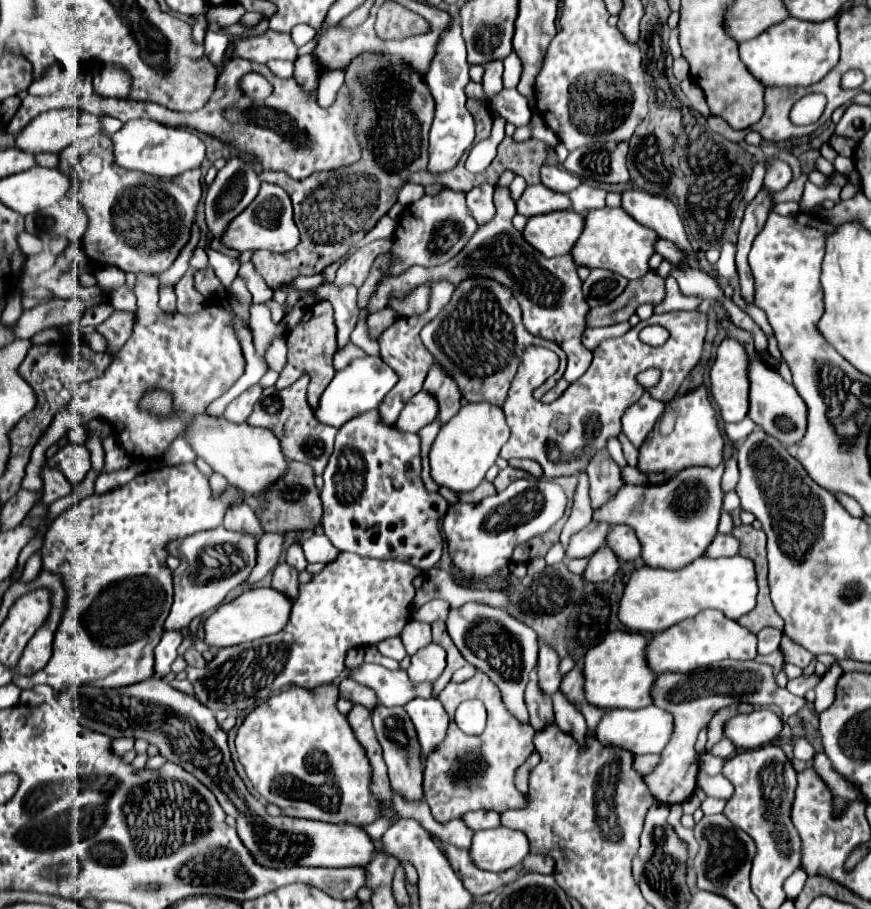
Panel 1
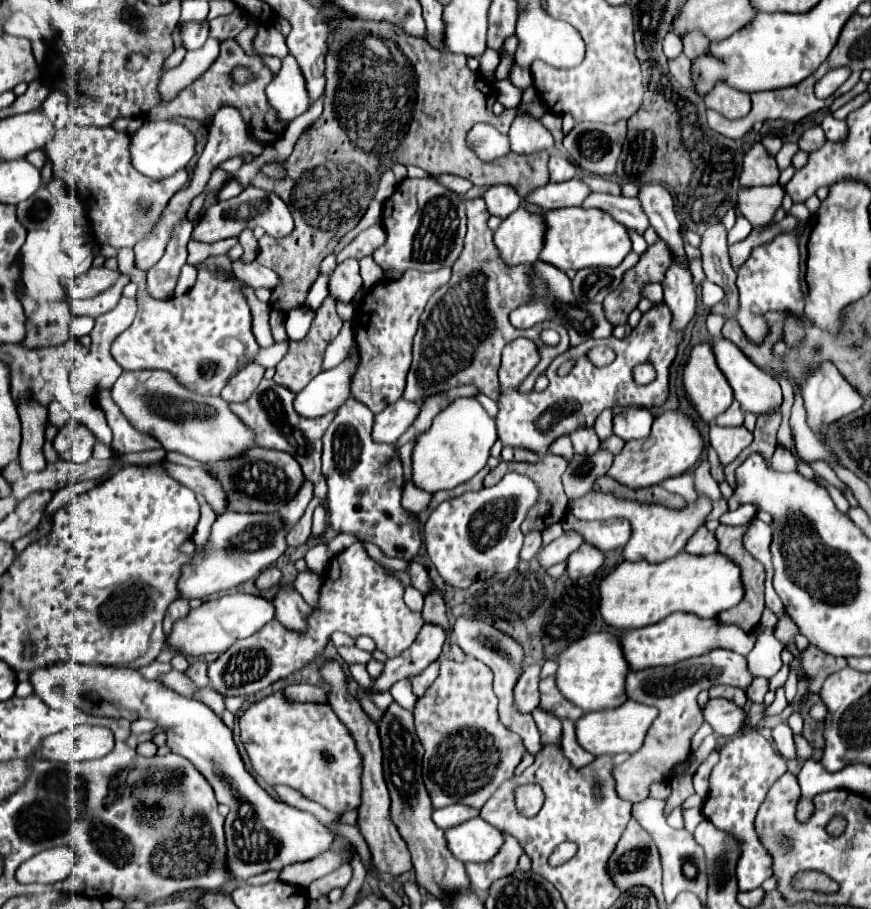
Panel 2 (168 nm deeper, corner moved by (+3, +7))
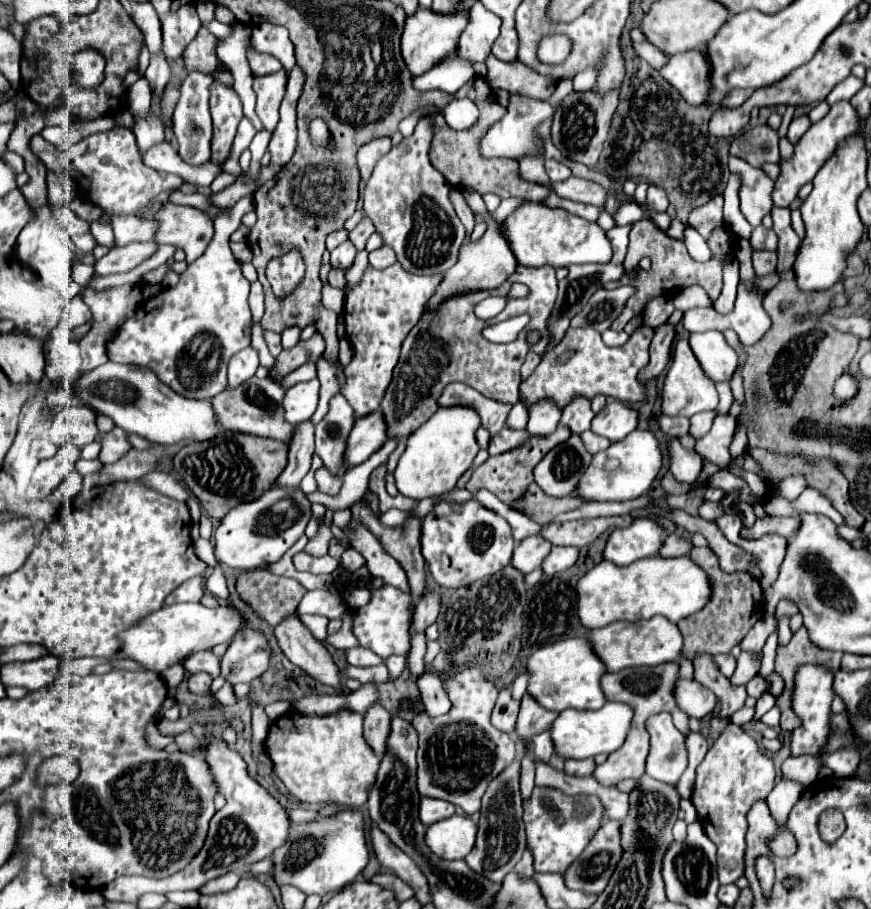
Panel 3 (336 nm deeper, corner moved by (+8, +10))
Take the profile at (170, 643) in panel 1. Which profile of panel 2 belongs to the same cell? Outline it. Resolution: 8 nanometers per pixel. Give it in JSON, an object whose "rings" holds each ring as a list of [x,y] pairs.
{"rings":[[[179,597],[177,601],[173,601],[173,603],[169,605],[167,617],[165,617],[165,621],[163,621],[163,629],[165,629],[165,633],[169,633],[169,627],[171,627],[171,623],[173,623],[177,617],[185,617],[185,613],[189,613],[189,611],[191,611],[191,607],[189,607],[189,599]]]}

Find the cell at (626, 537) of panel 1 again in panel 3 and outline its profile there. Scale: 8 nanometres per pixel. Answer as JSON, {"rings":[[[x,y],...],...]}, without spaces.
{"rings":[[[608,516],[608,518],[584,518],[574,522],[562,522],[562,524],[550,524],[548,528],[542,528],[542,536],[550,540],[556,546],[590,546],[600,534],[604,534],[608,528],[626,528],[632,522],[632,516]]]}

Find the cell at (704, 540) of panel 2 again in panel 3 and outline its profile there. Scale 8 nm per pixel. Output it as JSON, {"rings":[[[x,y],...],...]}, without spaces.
{"rings":[[[668,534],[664,544],[662,544],[662,550],[660,550],[660,556],[666,556],[666,558],[672,558],[672,556],[688,556],[688,552],[692,550],[692,542],[682,538],[680,534]]]}

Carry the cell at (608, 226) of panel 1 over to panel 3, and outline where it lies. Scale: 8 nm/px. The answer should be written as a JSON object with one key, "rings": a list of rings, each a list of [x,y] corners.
{"rings":[[[526,202],[504,220],[504,232],[510,240],[518,264],[524,266],[548,264],[554,268],[568,268],[572,264],[606,264],[612,260],[612,246],[608,242],[606,232],[598,226],[598,222],[588,222],[576,214],[570,214],[564,208],[550,208],[546,204]]]}

